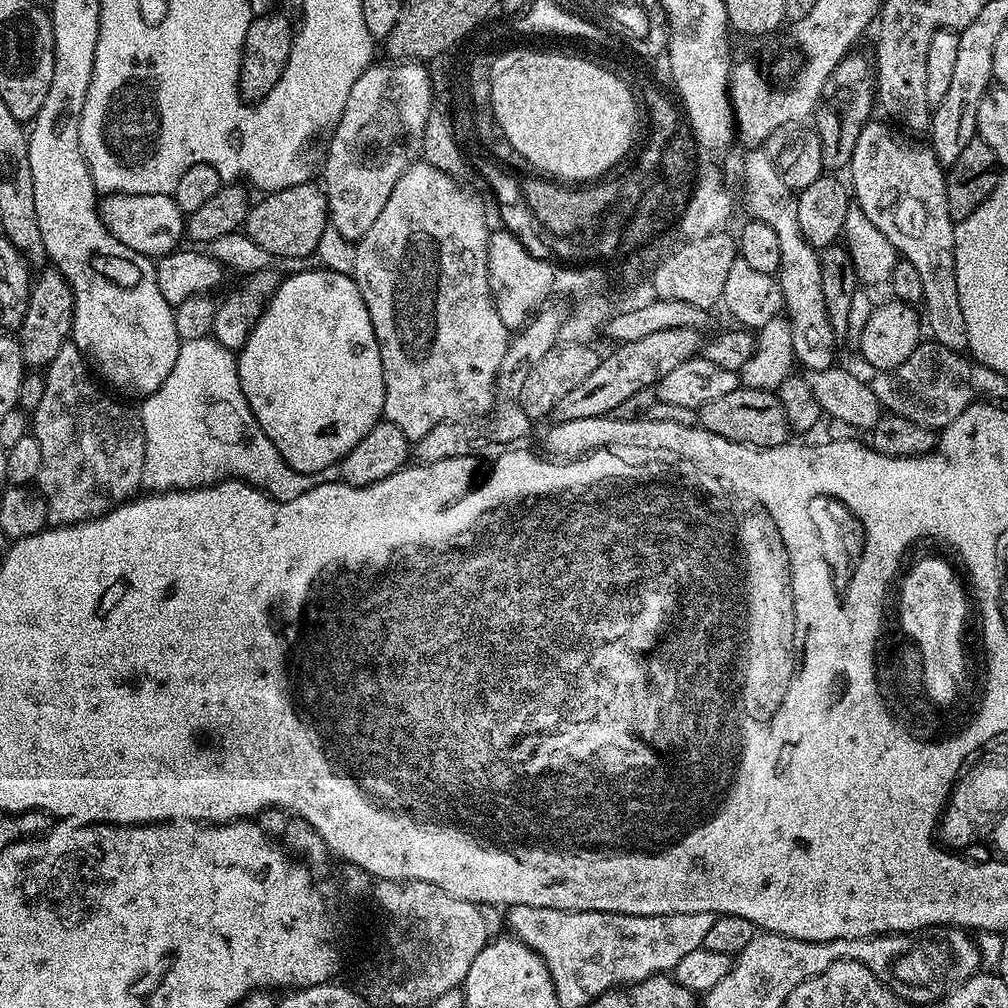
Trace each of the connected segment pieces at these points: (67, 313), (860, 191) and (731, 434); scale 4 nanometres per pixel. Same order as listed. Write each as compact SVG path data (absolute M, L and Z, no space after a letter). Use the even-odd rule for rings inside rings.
M44 266L37 272L40 273L37 276L35 273L28 289L28 305L18 329L18 343L25 365L32 370L44 370L54 358L54 354L58 354L58 350L62 350L62 346L69 343L74 302L72 288L59 270Z
M870 122L858 134L858 146L850 165L852 184L850 192L855 207L860 208L869 220L889 239L903 259L911 262L922 278L922 316L926 328L932 331L931 339L961 354L968 352L966 338L966 318L962 318L962 302L958 302L958 278L956 277L956 241L954 221L946 206L946 172L938 162L934 150L923 139L905 134L899 127Z
M743 386L730 390L730 394L722 394L722 398L714 398L714 402L703 404L698 409L698 424L723 440L754 449L781 447L787 441L784 439L790 436L786 410L782 410L779 395Z

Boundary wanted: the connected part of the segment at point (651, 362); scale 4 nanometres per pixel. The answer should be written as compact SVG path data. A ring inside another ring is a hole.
M679 328L658 330L646 338L638 338L638 342L616 344L613 352L601 359L598 370L594 370L590 378L584 379L582 386L569 390L558 402L558 406L554 406L551 419L555 422L571 422L577 418L611 416L614 406L626 402L626 398L630 398L637 390L655 388L659 380L670 374L670 370L697 355L702 348L700 336L697 329Z

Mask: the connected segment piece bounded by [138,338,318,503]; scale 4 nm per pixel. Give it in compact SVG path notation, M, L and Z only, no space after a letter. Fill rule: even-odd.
M185 339L178 350L178 362L174 362L174 370L170 370L166 382L154 394L143 397L141 404L144 405L138 408L138 419L144 431L143 487L153 493L205 488L207 484L235 478L284 503L301 497L318 483L315 473L294 471L258 426L242 394L236 356L231 348L224 348L216 339Z

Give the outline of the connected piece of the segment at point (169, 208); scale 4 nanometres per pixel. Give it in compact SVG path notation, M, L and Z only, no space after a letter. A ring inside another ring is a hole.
M114 192L105 195L99 201L100 217L106 226L106 230L114 237L118 238L118 242L122 242L122 246L126 246L130 250L134 250L143 256L151 256L159 258L168 255L169 252L177 251L176 244L186 232L186 216L181 212L180 207L176 204L169 194L122 194Z

